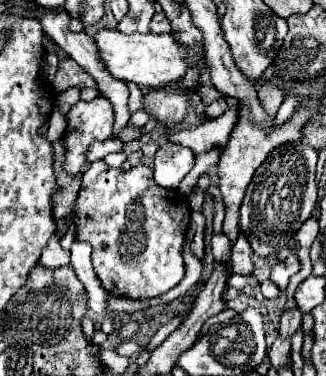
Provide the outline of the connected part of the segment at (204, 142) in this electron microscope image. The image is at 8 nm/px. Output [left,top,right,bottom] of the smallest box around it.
[164,105,238,155]

